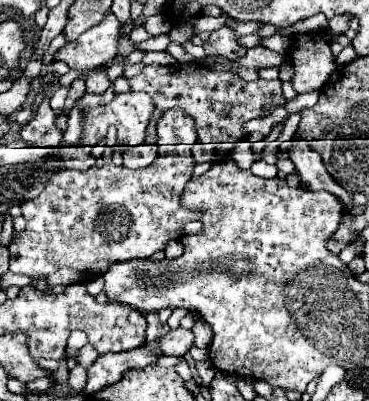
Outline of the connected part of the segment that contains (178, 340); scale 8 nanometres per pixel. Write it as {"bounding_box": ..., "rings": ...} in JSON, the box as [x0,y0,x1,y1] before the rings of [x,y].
{"bounding_box":[160,329,194,355],"rings":[[[170,329],[160,339],[160,351],[164,355],[188,355],[190,347],[194,345],[194,333],[190,329]]]}

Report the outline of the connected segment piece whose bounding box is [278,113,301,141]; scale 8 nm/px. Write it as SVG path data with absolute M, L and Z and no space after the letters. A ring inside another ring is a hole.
M300 113L290 114L285 123L282 137L280 137L278 140L284 141L287 139L286 137L288 137L288 140L292 139L296 134L296 130L300 122L300 119Z

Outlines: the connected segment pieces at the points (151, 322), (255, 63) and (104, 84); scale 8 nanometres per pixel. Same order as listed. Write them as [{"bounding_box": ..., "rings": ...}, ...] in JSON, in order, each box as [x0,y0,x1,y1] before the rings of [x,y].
[{"bounding_box":[146,313,164,343],"rings":[[[146,313],[146,321],[148,321],[146,343],[154,343],[154,341],[158,341],[160,335],[164,333],[164,325],[158,321],[158,313]]]},{"bounding_box":[242,47,284,69],"rings":[[[252,47],[246,51],[246,59],[242,59],[242,67],[252,67],[252,69],[262,69],[262,67],[280,67],[284,63],[282,53],[276,53],[266,47]]]},{"bounding_box":[86,69,110,93],"rings":[[[96,69],[86,77],[86,91],[88,93],[104,93],[110,87],[106,69]]]}]

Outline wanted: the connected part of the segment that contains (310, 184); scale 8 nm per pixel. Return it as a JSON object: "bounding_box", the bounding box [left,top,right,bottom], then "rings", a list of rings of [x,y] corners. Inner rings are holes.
{"bounding_box":[288,139,352,211],"rings":[[[296,139],[294,145],[290,147],[288,155],[290,155],[292,163],[296,165],[298,175],[300,175],[300,179],[302,179],[302,185],[304,185],[306,189],[312,189],[312,191],[326,189],[326,191],[330,191],[332,195],[338,195],[338,197],[342,199],[342,203],[346,203],[346,211],[352,209],[352,197],[350,197],[350,193],[348,193],[344,187],[340,187],[340,185],[330,177],[330,173],[326,171],[324,163],[322,163],[322,157],[308,147],[308,141]]]}

